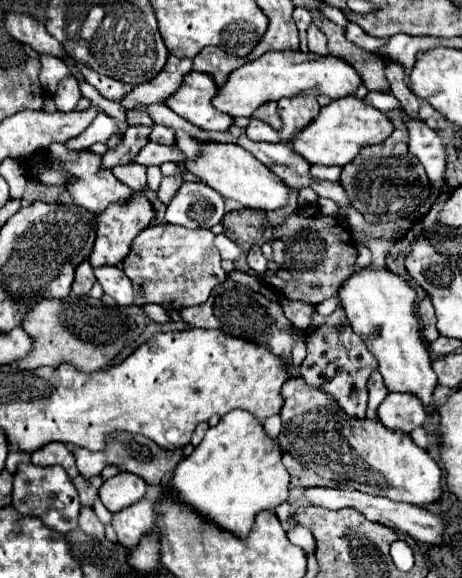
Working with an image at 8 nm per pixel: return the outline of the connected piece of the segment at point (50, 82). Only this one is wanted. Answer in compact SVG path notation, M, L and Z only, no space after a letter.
M40 56L42 62L42 70L40 70L40 82L42 86L50 92L56 94L60 80L64 80L66 76L70 76L70 68L66 64L62 64L60 60L52 58L52 56Z

